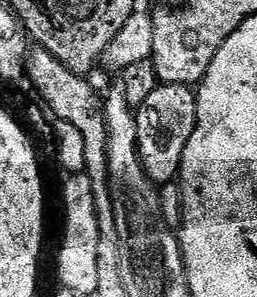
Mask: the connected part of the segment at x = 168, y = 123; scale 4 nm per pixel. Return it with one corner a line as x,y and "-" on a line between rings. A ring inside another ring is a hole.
160,83
149,98
135,109
139,157
145,166
145,174
149,174
157,186
172,183
179,175
185,146
189,146
189,138
193,138
197,122
196,95
196,89
186,84

